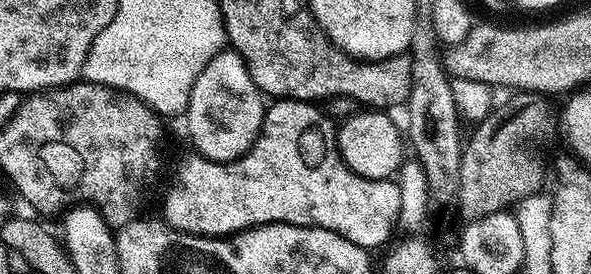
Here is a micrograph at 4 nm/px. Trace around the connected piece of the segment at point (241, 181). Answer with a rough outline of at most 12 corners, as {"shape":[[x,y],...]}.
{"shape":[[275,99],[238,160],[179,162],[160,213],[389,245],[400,186],[353,172],[317,103]]}

